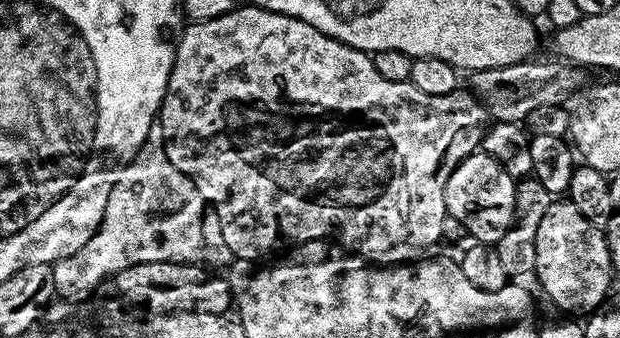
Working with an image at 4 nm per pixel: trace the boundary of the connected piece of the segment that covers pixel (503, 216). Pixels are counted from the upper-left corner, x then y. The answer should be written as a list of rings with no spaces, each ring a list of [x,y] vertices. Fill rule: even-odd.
[[[483,152],[466,156],[466,160],[450,172],[450,180],[446,180],[448,217],[466,224],[477,243],[495,244],[506,236],[506,228],[510,228],[516,215],[516,184],[517,179],[512,178],[494,156]]]

